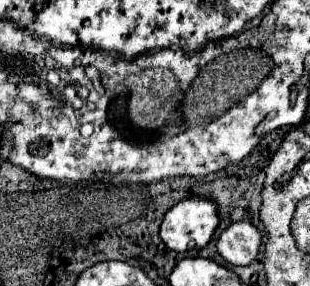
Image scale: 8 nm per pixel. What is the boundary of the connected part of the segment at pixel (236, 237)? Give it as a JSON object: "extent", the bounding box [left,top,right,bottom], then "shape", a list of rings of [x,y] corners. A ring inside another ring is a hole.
{"extent":[217,221,261,265],"shape":[[[237,221],[229,225],[217,241],[219,255],[231,265],[253,263],[257,259],[259,247],[261,247],[261,233],[249,221]]]}

